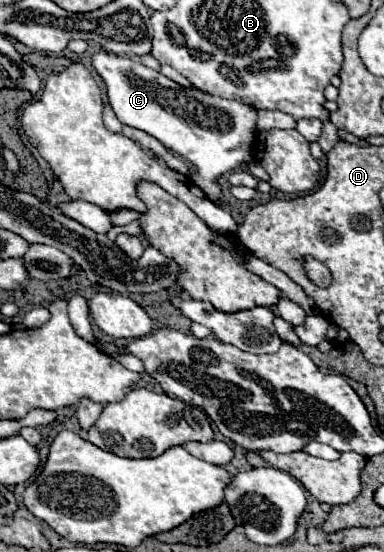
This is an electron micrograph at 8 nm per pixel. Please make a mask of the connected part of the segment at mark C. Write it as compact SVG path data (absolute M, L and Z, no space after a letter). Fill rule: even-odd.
M96 53L92 63L106 83L106 95L118 121L122 125L146 131L166 149L188 159L196 167L194 183L202 187L212 201L222 203L220 187L214 183L214 179L254 159L256 111L240 101L222 99L194 87L182 87L130 57Z

